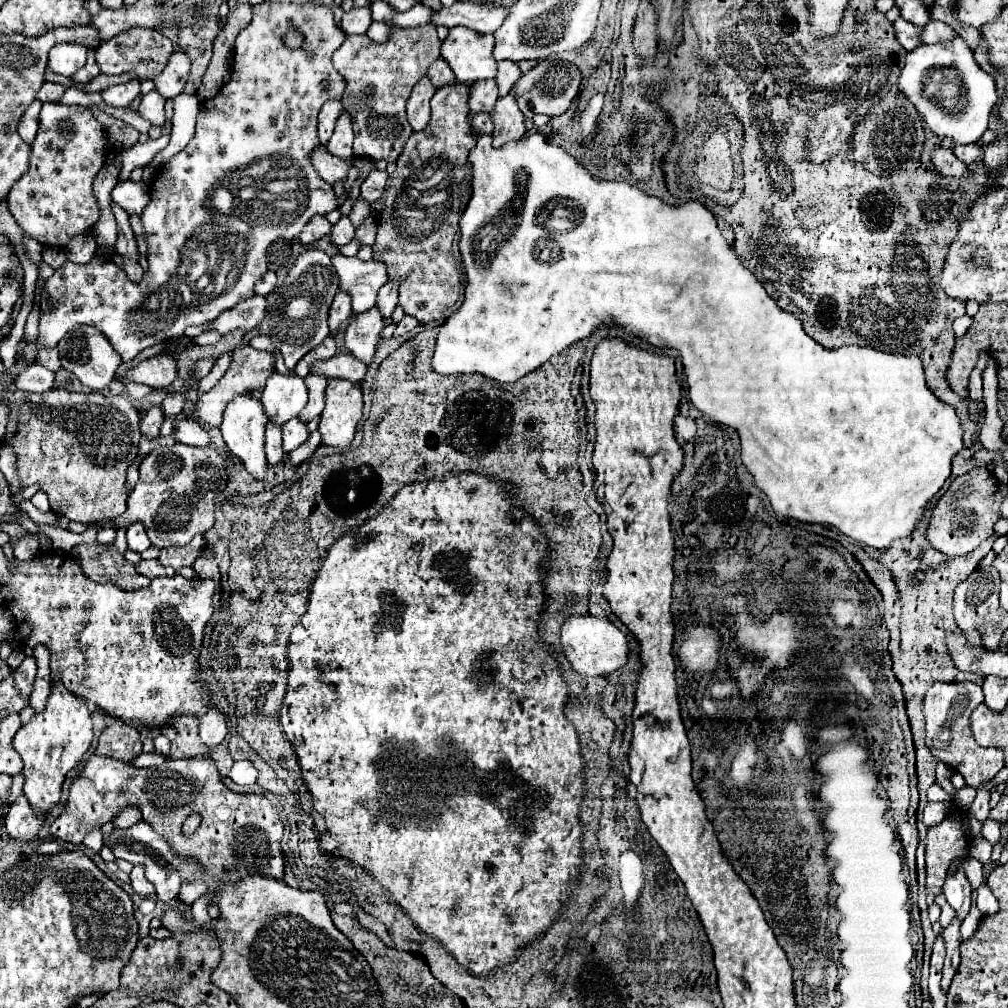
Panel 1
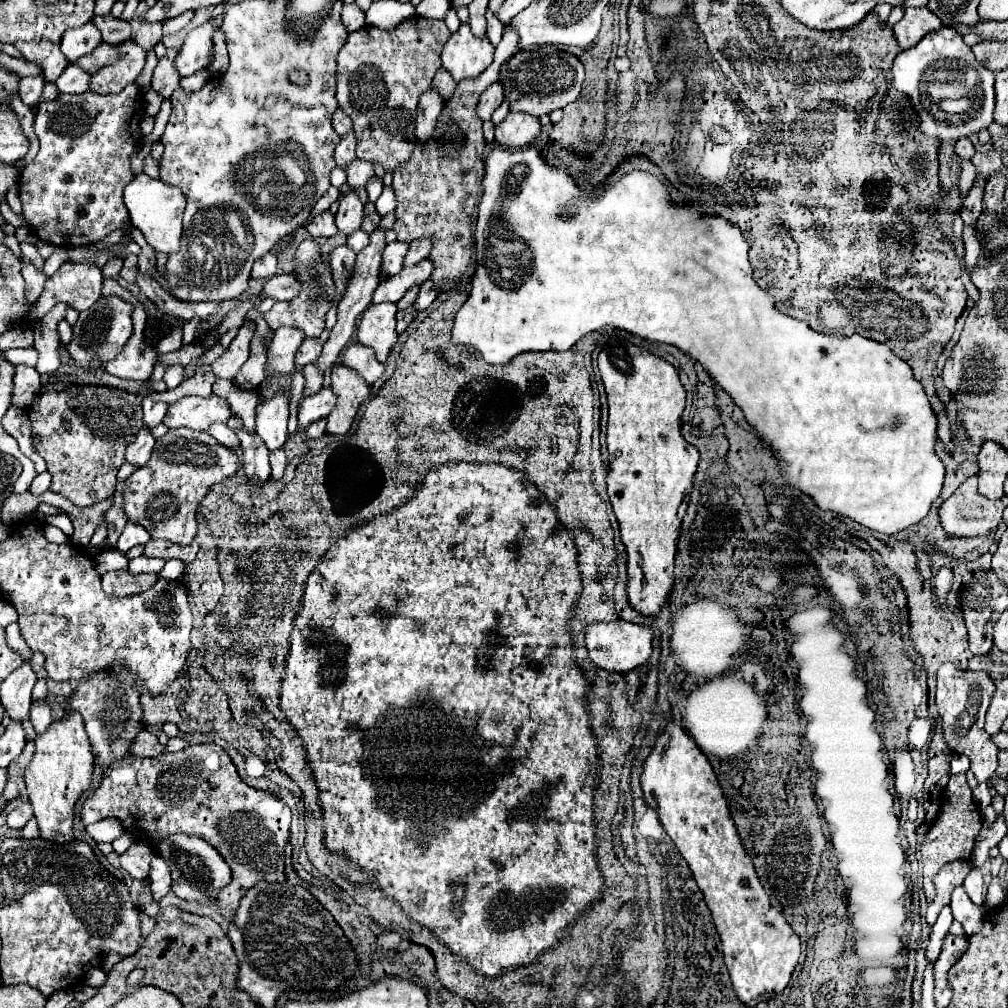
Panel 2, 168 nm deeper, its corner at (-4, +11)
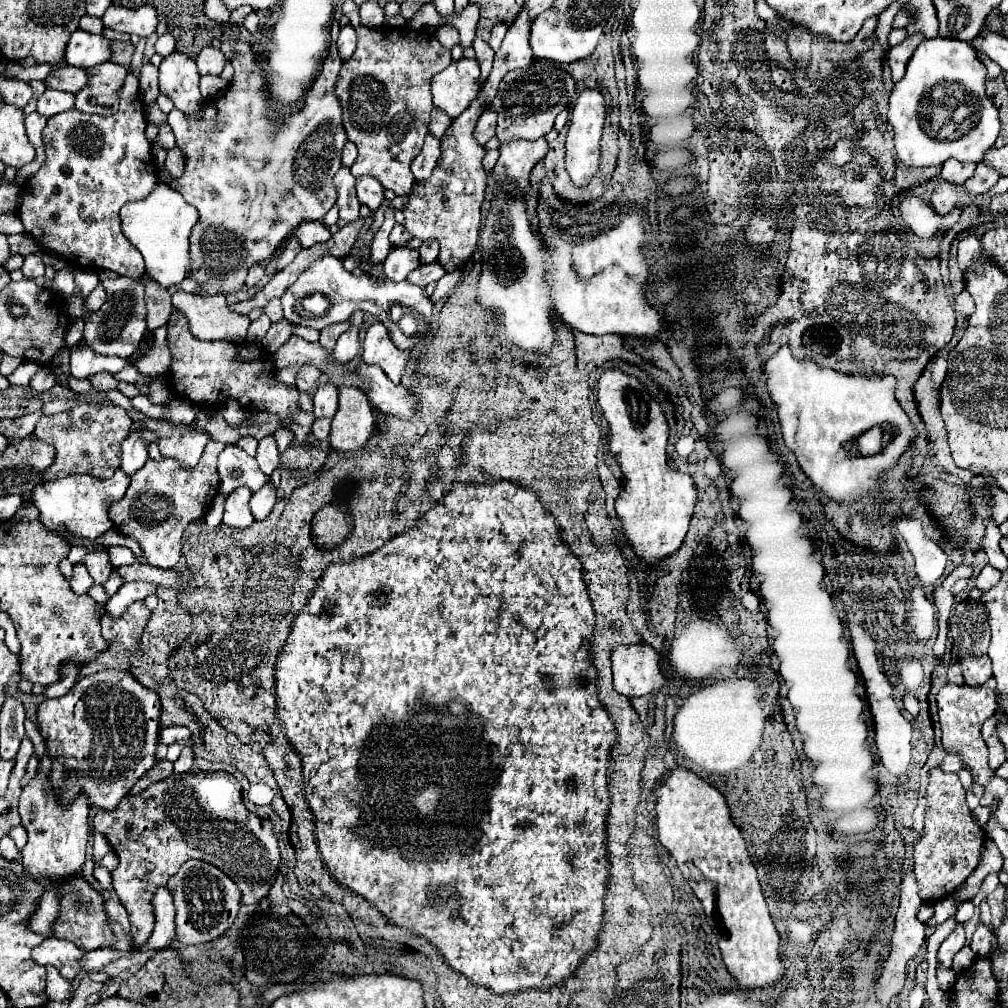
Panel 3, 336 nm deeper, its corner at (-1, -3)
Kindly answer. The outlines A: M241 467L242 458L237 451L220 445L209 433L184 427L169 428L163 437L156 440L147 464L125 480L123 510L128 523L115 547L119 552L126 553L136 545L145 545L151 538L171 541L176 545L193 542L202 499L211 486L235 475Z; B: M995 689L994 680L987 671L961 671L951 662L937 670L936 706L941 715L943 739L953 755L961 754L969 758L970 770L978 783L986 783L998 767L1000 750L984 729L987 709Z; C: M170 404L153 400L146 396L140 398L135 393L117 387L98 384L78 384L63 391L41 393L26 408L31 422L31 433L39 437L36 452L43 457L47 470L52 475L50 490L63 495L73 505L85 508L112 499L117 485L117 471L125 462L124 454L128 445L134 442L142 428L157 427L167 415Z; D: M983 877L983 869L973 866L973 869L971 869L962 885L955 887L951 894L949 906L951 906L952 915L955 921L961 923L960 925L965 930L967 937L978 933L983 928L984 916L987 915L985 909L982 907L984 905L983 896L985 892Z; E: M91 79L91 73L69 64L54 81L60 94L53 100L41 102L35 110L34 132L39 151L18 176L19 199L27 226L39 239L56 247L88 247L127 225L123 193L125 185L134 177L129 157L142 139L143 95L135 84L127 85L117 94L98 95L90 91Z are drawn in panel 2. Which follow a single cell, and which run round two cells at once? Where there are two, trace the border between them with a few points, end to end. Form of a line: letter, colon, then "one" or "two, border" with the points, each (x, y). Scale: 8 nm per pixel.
A: two, border (128, 521), (132, 520), (140, 524), (152, 537)
B: one
C: two, border (142, 398), (140, 407), (144, 427)
D: two, border (962, 884), (966, 894), (977, 905), (981, 906)
E: two, border (89, 90), (79, 93), (60, 94)

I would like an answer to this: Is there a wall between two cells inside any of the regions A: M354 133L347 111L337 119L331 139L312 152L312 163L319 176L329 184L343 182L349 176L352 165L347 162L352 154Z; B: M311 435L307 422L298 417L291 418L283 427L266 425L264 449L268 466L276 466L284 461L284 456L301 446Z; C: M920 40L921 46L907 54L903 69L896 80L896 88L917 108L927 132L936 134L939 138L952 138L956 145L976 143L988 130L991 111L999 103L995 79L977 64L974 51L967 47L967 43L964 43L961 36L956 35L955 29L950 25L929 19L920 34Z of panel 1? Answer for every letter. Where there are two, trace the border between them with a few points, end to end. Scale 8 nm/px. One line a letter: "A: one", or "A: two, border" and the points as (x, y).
A: two, border (326, 145), (326, 148), (333, 155), (346, 160)
B: two, border (281, 427), (281, 449), (286, 454)
C: two, border (956, 35), (945, 41), (921, 43)

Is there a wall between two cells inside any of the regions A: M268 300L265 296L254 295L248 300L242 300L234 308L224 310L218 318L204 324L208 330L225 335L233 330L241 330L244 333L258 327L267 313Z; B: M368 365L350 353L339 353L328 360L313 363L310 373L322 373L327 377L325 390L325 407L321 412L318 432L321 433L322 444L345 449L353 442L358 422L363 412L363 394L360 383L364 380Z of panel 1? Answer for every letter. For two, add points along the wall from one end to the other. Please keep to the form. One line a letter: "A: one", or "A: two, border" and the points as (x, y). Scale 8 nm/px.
A: one
B: two, border (327, 379), (329, 377), (339, 377), (359, 385)

